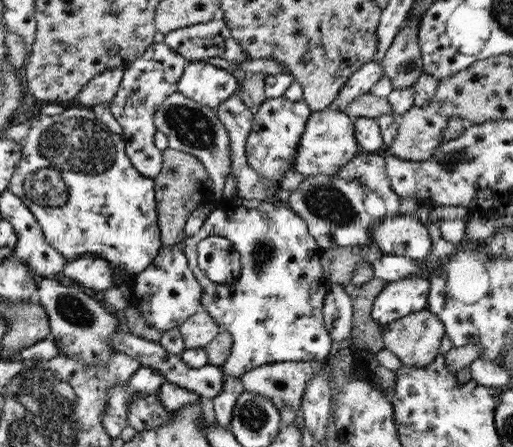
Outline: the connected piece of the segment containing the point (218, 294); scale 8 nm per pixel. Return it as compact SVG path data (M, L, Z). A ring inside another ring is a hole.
M238 196L227 199L225 204L214 209L204 221L204 224L200 227L198 232L194 235L187 236L183 242L183 247L185 248L186 258L189 262L189 267L192 269L194 276L198 279L198 282L202 285L202 307L201 309L205 310L210 314L210 316L215 320L220 331L230 334L233 344L230 350L230 355L224 365L221 367L221 370L227 376L232 376L235 378L242 377L246 372L254 370L254 368L262 367L266 364L271 363L280 363L285 361L312 361L318 360L321 361L328 356L331 352L331 347L333 344L332 338L329 336L326 325L323 321L323 304L325 301L325 296L328 294L330 283L327 282L326 277L324 277L324 271L322 270L320 259L321 259L321 250L318 247L316 239L311 236L310 231L308 230L306 221L296 213L296 211L290 209L288 205L282 205L282 203L274 203L274 201L260 201L256 199L248 200L243 199ZM207 236L222 236L227 238L232 242L236 251L240 255L240 265L242 265L242 270L238 282L234 284L218 284L212 282L204 271L198 266L197 263L197 244L200 240L204 240Z

